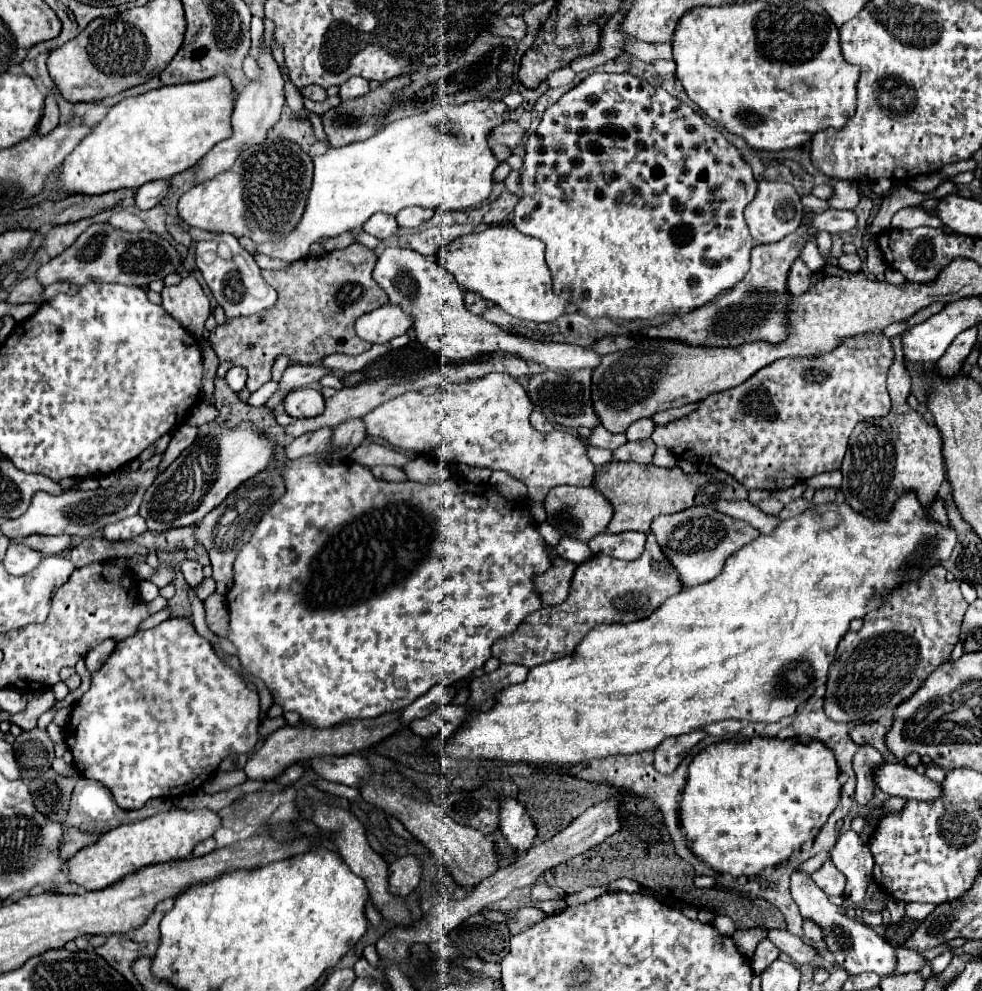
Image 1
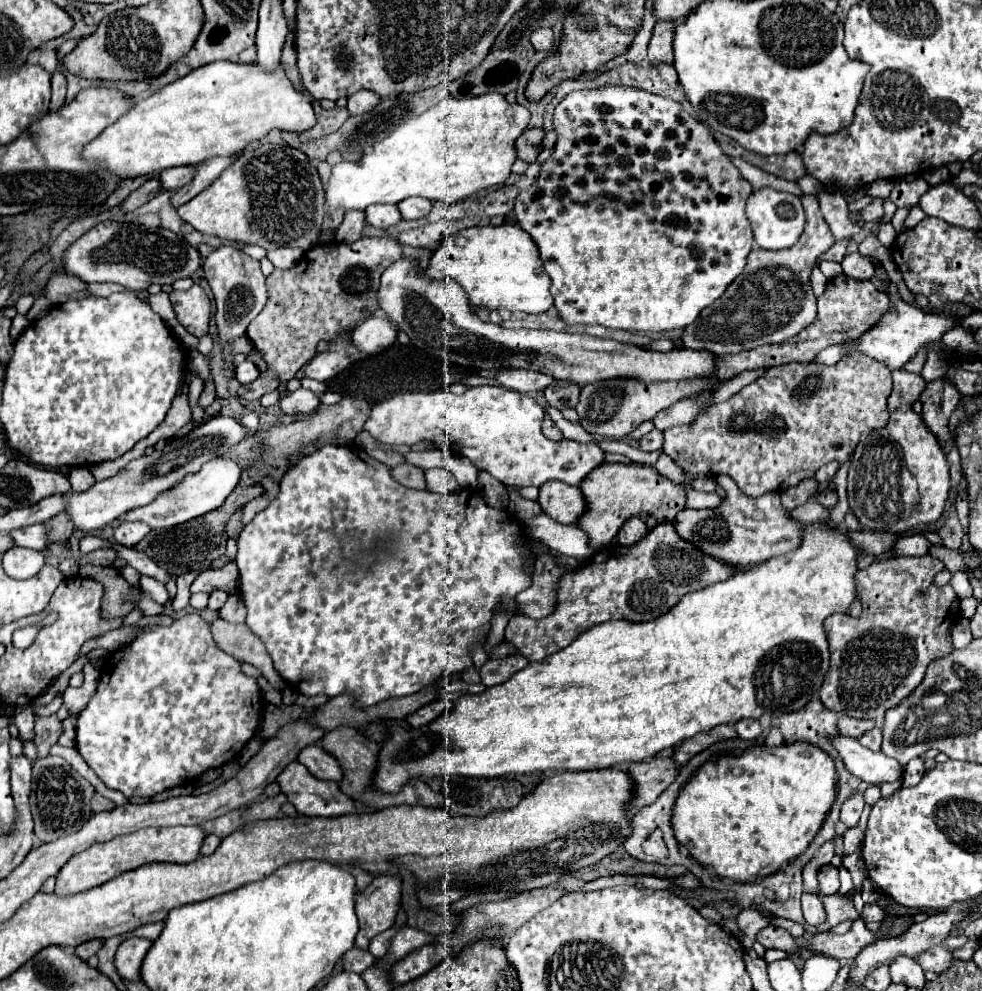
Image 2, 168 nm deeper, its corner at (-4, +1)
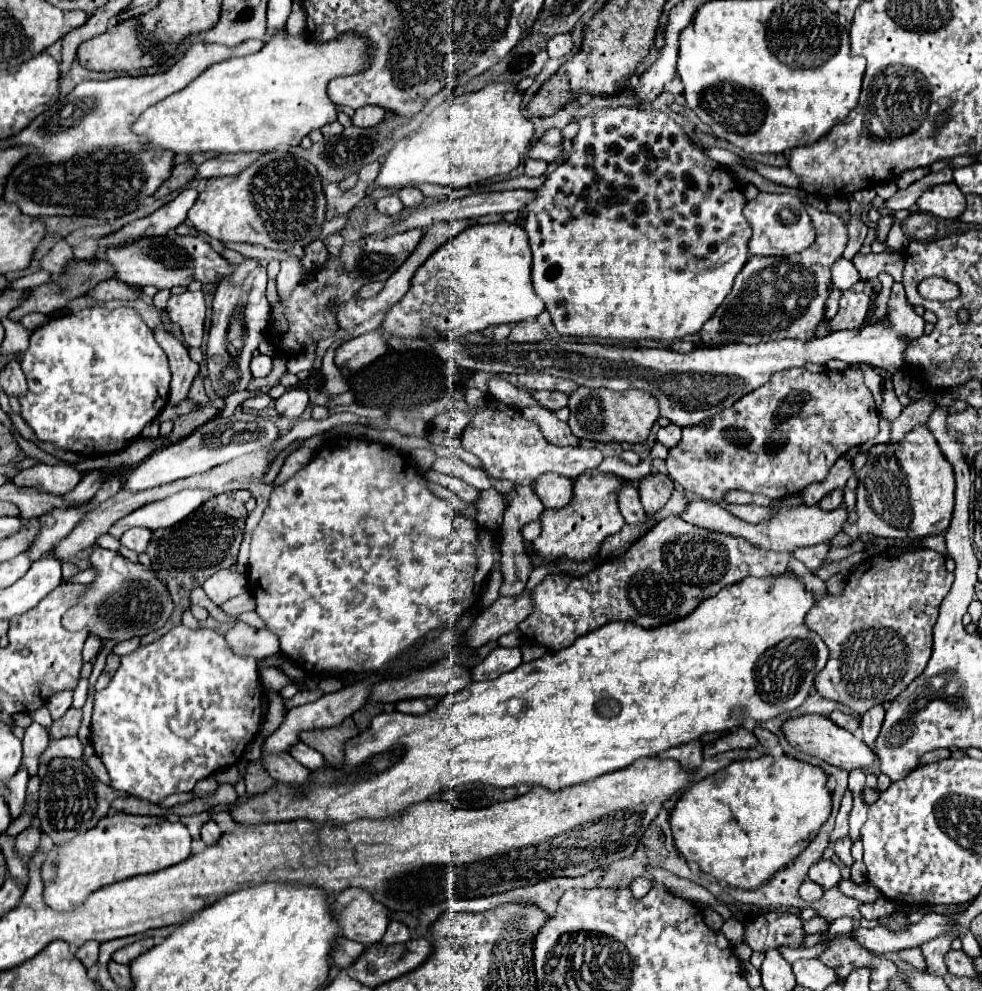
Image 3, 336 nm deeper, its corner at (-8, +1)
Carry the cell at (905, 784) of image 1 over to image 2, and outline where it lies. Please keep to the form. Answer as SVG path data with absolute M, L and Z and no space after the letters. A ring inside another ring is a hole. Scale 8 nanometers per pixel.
M837 734L837 736L831 736L829 740L831 740L831 746L839 752L845 768L867 784L895 782L895 778L903 776L901 766L893 758L881 752L867 750L855 738Z

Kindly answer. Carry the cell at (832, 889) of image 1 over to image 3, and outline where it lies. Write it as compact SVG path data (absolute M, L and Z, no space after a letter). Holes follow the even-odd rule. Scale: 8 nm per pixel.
M819 860L815 866L811 866L809 870L809 878L819 884L823 890L829 890L833 886L839 884L841 880L841 872L839 872L839 866L831 860Z

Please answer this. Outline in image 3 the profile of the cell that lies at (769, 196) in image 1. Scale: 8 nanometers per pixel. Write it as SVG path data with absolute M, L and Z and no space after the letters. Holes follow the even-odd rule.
M759 192L757 198L749 200L743 210L747 222L753 228L753 236L749 240L749 252L757 256L791 256L809 248L815 242L815 230L811 218L805 212L805 206L797 196L791 194L769 194Z

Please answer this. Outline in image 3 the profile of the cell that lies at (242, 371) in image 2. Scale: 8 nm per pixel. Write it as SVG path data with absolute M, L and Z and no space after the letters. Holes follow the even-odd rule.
M255 354L251 360L251 374L253 378L263 378L271 372L271 358L263 354Z

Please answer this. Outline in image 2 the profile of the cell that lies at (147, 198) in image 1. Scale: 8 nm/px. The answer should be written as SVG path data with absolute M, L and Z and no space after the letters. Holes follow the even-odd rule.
M175 166L171 170L161 172L161 184L163 190L177 190L191 182L195 176L195 166Z

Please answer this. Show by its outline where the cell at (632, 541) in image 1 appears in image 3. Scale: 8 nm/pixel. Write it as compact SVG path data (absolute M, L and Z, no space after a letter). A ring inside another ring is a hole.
M623 486L619 492L619 510L627 524L639 524L645 520L645 510L639 500L639 492L635 486Z

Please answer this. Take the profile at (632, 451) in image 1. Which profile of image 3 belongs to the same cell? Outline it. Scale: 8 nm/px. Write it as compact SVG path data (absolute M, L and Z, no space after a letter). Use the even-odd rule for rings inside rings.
M669 424L665 428L659 428L655 440L661 442L663 446L667 446L667 448L673 448L681 440L681 428L675 426L675 424Z

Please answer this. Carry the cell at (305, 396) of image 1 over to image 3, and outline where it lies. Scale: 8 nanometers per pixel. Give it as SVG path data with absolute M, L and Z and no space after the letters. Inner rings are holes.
M293 388L275 400L275 410L285 418L295 420L303 414L307 404L309 404L309 394L303 388Z

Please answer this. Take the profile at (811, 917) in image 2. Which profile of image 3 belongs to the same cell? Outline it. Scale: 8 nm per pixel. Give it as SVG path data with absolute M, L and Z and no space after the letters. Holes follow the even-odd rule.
M807 880L807 882L803 882L803 884L801 884L801 888L799 888L799 896L801 896L805 902L813 904L813 902L821 900L821 896L823 896L823 888L821 888L819 884L815 884L815 882Z

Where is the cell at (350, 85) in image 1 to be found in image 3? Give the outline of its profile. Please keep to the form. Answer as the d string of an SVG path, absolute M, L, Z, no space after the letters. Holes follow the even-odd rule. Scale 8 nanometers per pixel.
M361 106L361 110L357 110L351 120L355 126L367 128L367 126L379 124L383 120L383 114L385 114L385 110L381 106Z

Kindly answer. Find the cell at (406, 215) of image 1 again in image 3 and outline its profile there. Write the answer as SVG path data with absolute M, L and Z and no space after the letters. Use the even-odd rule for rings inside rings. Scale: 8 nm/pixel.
M407 188L407 190L399 190L399 200L403 202L403 206L405 208L417 208L417 206L421 206L421 202L423 202L423 194L421 194L421 190L417 190L417 188Z

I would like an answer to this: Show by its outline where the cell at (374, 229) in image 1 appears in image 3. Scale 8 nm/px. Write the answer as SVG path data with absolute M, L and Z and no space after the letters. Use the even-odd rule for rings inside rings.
M391 194L391 196L385 196L385 198L377 200L377 210L385 216L397 216L403 210L403 204L399 202L397 194Z

